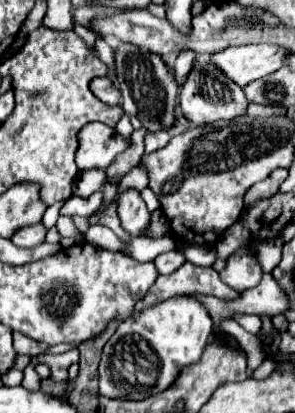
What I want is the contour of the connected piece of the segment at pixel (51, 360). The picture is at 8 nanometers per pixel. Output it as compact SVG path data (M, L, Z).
M71 349L63 355L38 355L31 357L30 365L49 365L53 381L67 381L67 369L71 363L79 363L79 349Z

